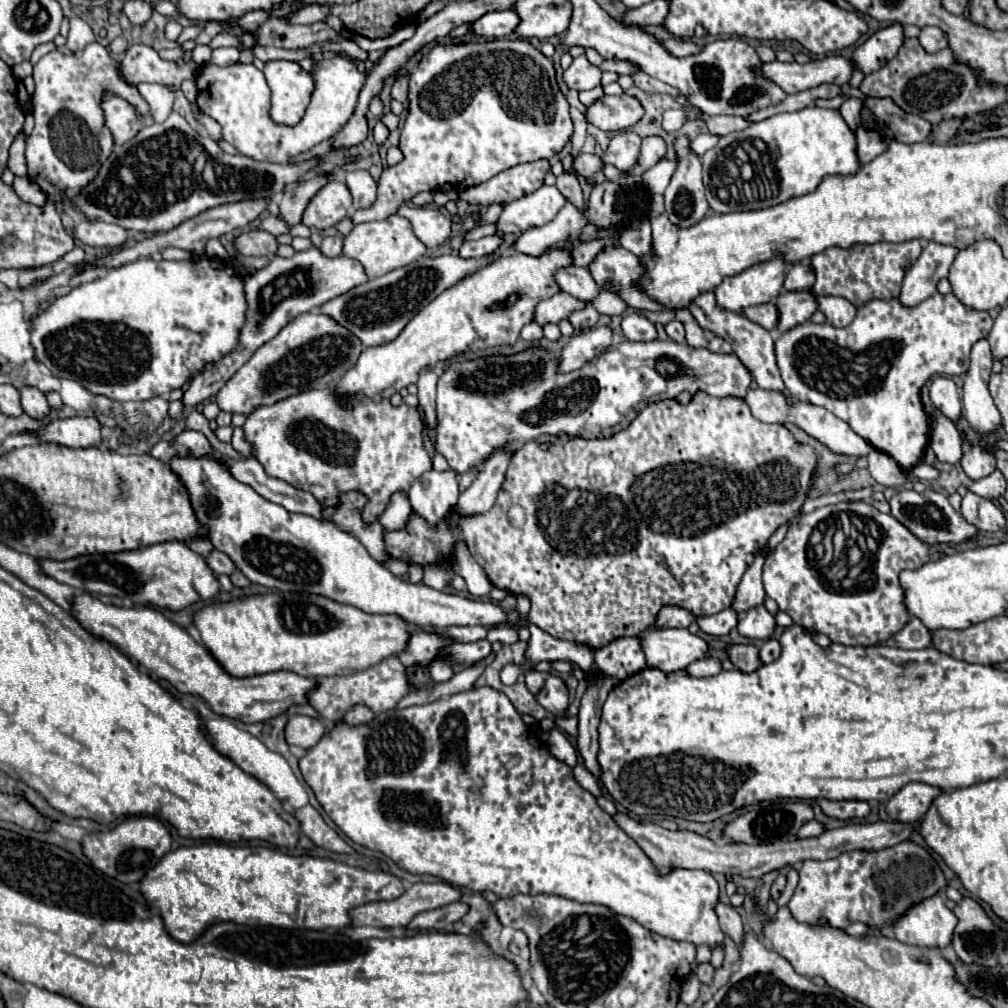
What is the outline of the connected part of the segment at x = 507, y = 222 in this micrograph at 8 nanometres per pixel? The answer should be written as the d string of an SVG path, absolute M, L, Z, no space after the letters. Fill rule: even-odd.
M541 186L537 192L523 196L503 208L497 222L499 234L521 234L535 226L545 226L565 206L565 196L557 186Z

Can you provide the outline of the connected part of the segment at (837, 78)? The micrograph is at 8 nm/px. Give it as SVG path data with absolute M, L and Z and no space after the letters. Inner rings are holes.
M827 56L817 62L797 64L797 62L767 62L761 72L775 84L779 84L787 94L817 88L821 84L849 84L855 62L845 56Z

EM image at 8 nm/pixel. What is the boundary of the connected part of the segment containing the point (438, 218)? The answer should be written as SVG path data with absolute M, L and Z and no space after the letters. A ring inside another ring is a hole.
M399 206L399 216L405 216L413 224L415 236L427 246L437 248L451 236L451 218L431 206Z

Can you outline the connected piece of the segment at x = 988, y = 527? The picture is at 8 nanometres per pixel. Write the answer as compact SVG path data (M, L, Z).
M967 492L963 496L961 514L969 524L977 526L981 532L995 532L995 530L1005 528L1003 512L991 500L981 498L973 492Z

